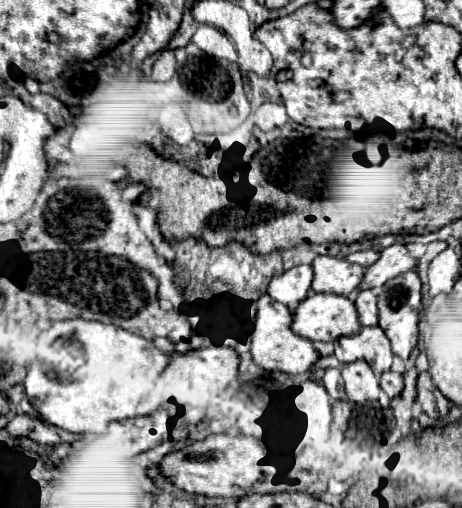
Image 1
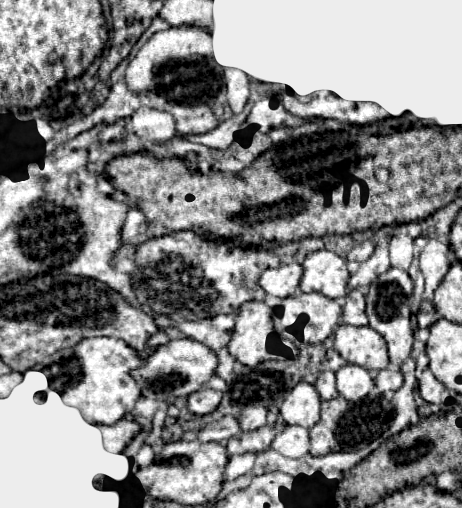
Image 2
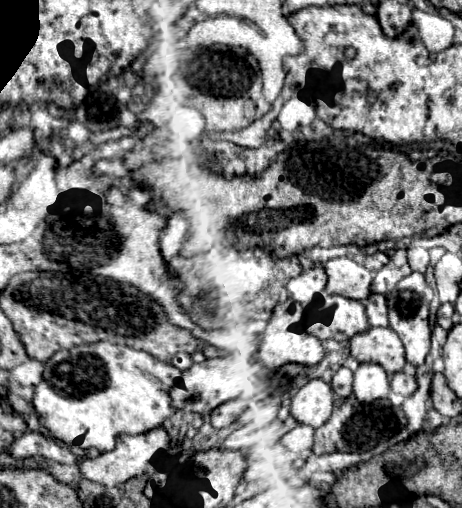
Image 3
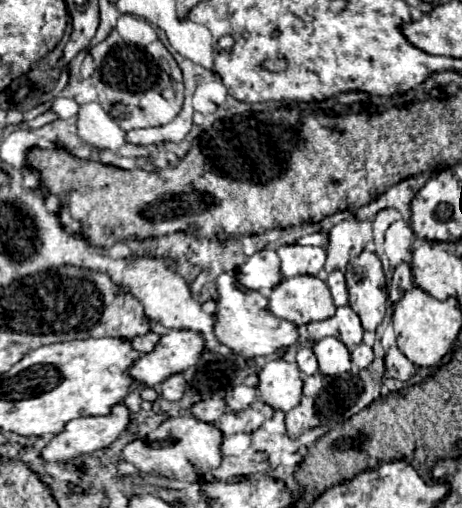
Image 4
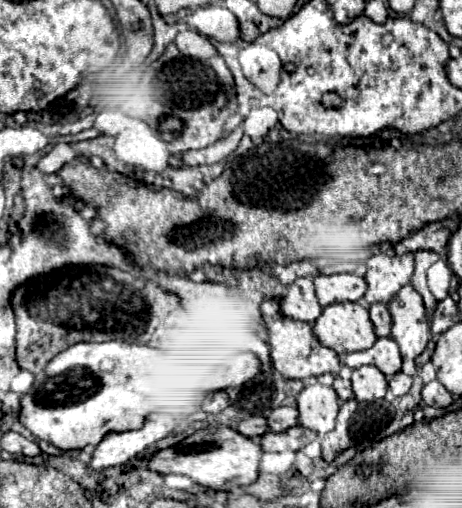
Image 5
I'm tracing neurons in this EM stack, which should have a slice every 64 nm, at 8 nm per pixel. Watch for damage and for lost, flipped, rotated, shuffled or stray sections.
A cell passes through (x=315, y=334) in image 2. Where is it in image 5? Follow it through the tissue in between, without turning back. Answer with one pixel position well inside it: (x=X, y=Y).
(x=346, y=328)

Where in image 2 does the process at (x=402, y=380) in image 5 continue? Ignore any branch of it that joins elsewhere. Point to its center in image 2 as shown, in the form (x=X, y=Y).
(x=386, y=380)

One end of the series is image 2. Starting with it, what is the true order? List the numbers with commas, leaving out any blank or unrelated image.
2, 3, 1, 4, 5

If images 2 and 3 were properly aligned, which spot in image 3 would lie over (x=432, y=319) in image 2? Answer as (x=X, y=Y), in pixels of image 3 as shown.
(x=447, y=323)

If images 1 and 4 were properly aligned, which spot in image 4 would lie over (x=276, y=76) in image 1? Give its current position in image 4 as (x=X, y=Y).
(x=212, y=53)

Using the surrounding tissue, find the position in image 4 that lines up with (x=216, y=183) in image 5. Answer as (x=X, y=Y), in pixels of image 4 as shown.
(x=180, y=162)

